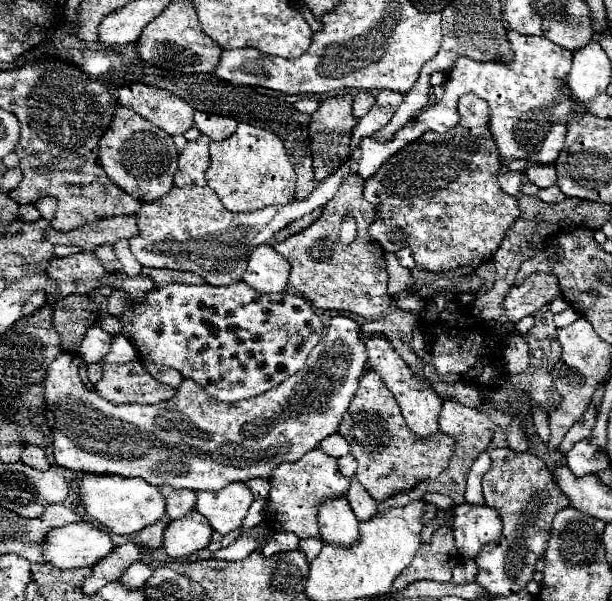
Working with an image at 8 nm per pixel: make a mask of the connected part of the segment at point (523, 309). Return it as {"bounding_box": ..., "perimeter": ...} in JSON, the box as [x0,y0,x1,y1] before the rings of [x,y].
{"bounding_box":[503,273,561,323],"perimeter":[[[533,273],[523,285],[511,289],[503,301],[503,309],[509,323],[517,323],[527,315],[533,315],[541,307],[553,303],[553,299],[561,293],[559,283],[549,273]]]}

